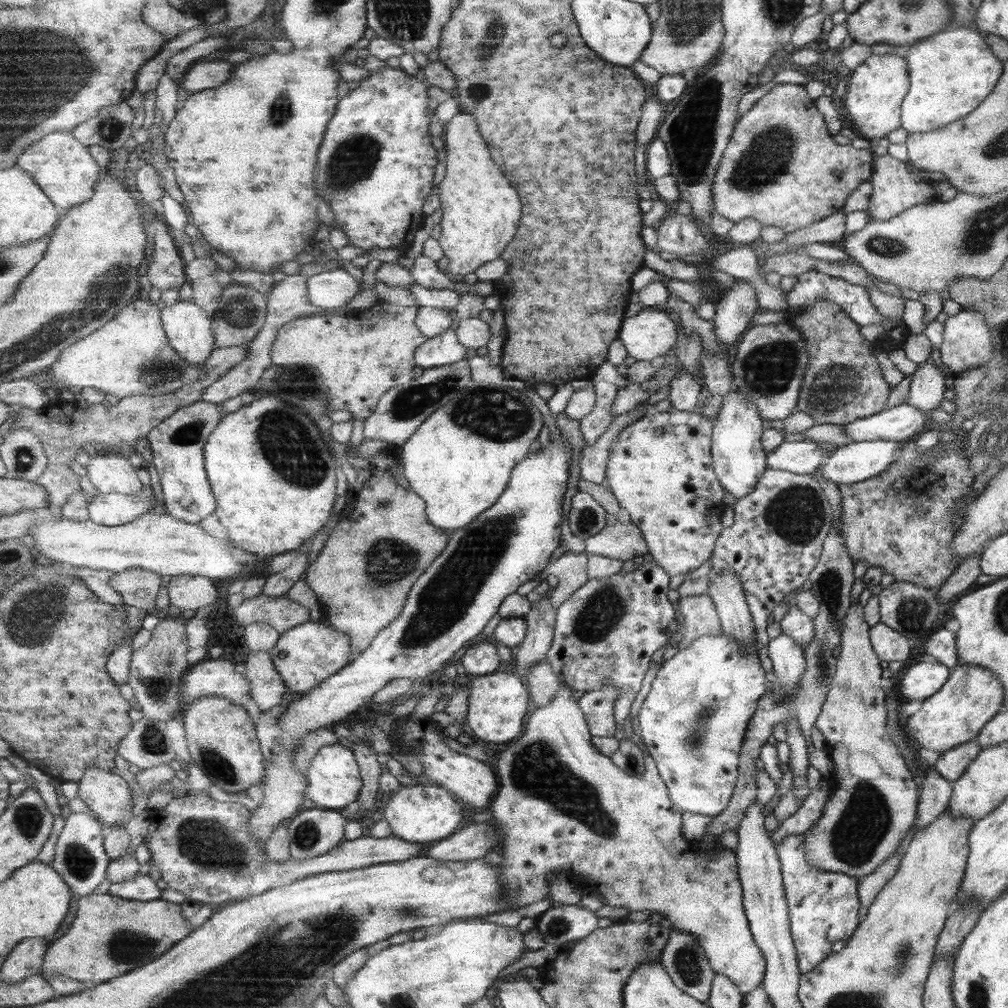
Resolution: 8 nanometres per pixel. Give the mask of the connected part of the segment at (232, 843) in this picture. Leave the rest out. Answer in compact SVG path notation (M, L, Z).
M190 761L187 765L187 781L192 790L184 797L176 795L164 808L151 811L152 826L145 843L152 850L153 863L168 887L183 893L190 902L209 905L243 902L306 877L402 862L420 857L430 848L431 844L410 842L396 836L364 836L346 840L328 854L316 858L292 858L290 862L276 862L268 856L267 842L256 838L250 830L250 817L254 812L240 801L220 802L212 798L208 792L212 785L209 776L194 762Z

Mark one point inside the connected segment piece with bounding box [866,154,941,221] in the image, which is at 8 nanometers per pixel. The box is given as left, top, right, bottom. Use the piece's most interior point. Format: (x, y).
(895, 188)

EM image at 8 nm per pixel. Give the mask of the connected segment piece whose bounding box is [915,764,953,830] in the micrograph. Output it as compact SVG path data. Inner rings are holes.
M924 764L923 767L926 768L926 776L917 806L916 830L930 824L948 809L953 793L953 783L940 776L934 766Z

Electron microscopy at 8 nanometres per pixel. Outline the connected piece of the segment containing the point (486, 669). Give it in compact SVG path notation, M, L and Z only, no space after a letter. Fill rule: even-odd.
M483 641L476 646L469 646L462 657L467 673L477 677L496 673L503 661L495 645Z

